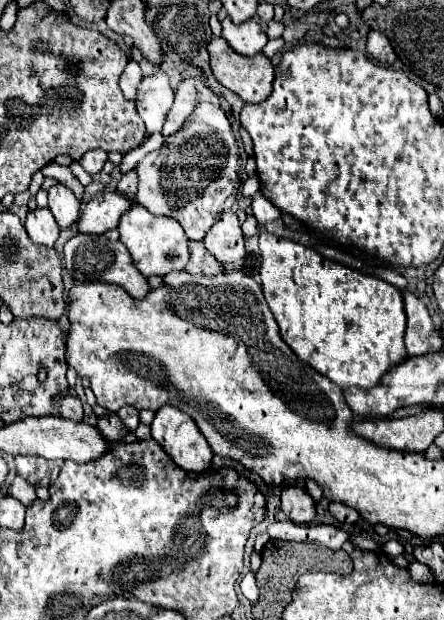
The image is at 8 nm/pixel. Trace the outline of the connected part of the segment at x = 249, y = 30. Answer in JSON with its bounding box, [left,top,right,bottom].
[222,16,268,56]

